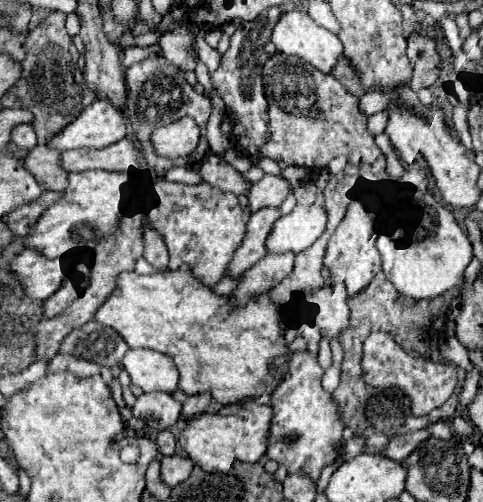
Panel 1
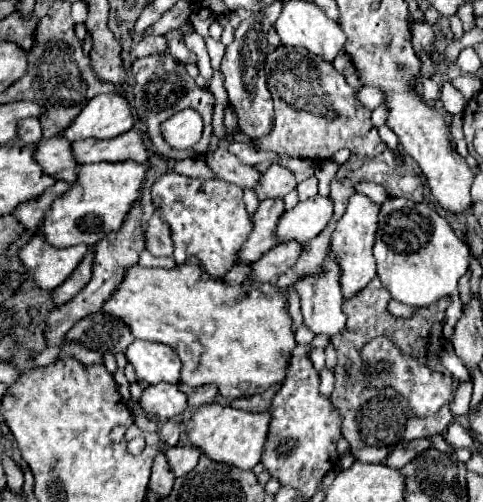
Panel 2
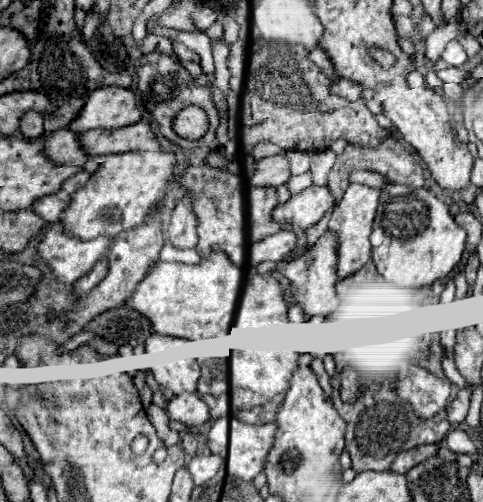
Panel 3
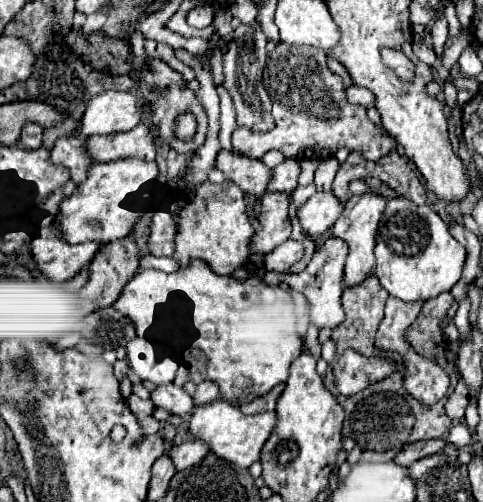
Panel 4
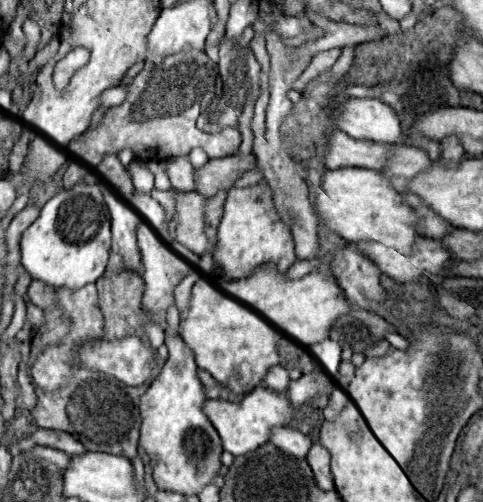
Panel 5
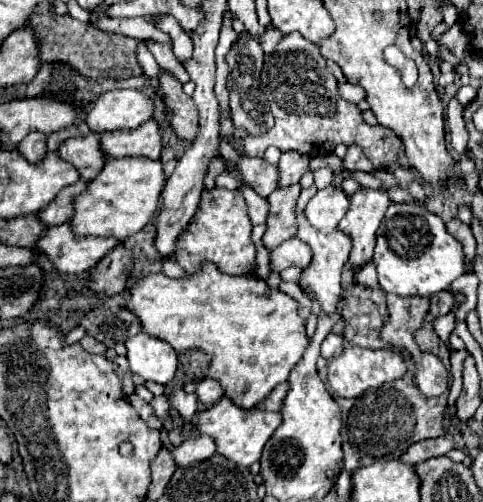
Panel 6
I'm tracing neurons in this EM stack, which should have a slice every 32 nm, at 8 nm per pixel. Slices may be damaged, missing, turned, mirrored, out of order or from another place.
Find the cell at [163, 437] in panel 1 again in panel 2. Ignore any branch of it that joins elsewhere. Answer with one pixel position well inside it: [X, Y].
[170, 434]

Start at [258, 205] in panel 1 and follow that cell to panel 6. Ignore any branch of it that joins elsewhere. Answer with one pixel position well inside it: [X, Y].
[292, 166]

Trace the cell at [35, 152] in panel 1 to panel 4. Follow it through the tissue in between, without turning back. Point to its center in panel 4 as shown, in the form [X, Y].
[70, 153]

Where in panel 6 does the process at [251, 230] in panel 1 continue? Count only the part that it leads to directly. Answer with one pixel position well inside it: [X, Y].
[282, 225]

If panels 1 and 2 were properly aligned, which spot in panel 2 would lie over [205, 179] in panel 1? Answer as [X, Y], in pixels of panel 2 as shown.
[209, 171]

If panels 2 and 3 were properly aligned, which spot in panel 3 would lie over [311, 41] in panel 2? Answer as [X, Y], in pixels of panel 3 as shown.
[290, 34]

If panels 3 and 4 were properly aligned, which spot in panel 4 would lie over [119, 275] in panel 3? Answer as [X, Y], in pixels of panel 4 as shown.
[101, 280]

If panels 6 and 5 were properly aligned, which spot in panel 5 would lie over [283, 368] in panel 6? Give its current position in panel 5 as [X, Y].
[201, 354]

